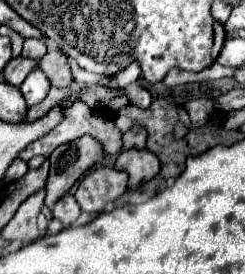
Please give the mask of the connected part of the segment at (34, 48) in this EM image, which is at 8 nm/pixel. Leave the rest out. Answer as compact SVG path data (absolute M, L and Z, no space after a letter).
M27 38L23 44L23 54L25 58L33 58L33 60L41 60L47 52L47 38Z

